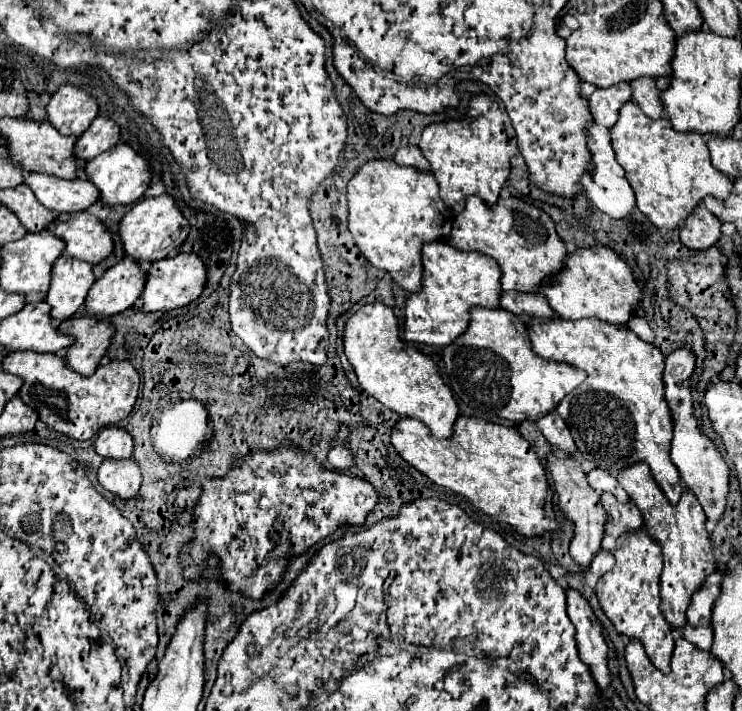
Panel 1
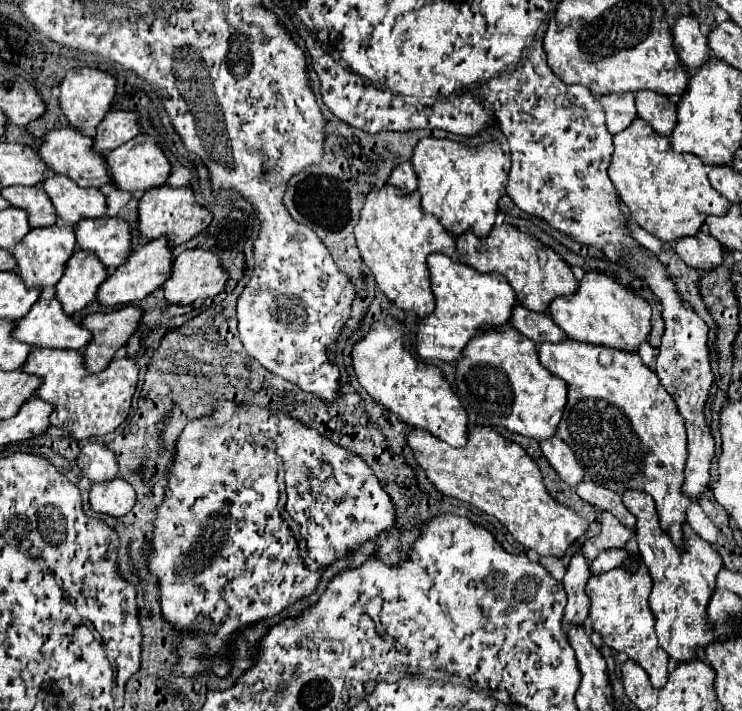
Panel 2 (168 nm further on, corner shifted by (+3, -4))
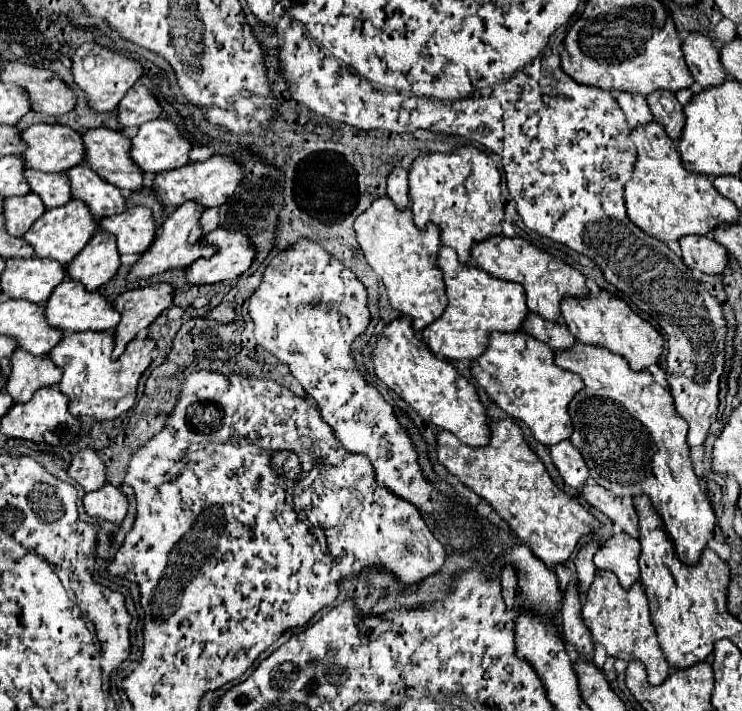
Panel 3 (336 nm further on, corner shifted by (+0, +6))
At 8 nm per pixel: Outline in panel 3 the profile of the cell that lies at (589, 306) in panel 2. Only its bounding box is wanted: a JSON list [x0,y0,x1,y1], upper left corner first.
[562,291,664,371]

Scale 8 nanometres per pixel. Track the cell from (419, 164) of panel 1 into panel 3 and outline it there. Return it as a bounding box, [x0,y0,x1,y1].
[388,167,408,209]

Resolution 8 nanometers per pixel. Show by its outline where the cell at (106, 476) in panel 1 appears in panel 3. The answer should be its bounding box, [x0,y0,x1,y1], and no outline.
[82,483,128,525]

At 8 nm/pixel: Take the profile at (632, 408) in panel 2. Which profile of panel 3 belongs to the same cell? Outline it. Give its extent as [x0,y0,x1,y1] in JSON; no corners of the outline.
[554,343,716,565]

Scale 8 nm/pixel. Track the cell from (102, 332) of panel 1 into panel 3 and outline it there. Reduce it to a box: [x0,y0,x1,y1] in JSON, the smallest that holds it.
[112,283,174,357]

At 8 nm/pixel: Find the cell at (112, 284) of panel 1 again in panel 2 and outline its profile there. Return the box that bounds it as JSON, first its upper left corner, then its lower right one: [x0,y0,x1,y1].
[97,237,171,307]

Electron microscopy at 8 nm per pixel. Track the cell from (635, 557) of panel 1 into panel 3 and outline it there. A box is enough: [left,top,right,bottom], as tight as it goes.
[582,571,668,685]

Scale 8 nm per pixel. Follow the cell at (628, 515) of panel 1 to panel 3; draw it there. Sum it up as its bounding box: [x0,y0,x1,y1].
[574,545,598,597]

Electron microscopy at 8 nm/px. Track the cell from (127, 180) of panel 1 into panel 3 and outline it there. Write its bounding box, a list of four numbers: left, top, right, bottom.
[132,119,192,173]

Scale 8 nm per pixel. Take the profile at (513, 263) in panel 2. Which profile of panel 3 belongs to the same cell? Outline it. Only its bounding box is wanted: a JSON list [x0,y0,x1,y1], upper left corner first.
[472,235,588,321]

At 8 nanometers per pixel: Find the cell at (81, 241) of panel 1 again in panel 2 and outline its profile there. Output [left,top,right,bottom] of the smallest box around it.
[75,217,131,267]

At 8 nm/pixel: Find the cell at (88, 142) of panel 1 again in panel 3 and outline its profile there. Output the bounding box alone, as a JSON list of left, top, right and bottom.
[118,85,162,127]

